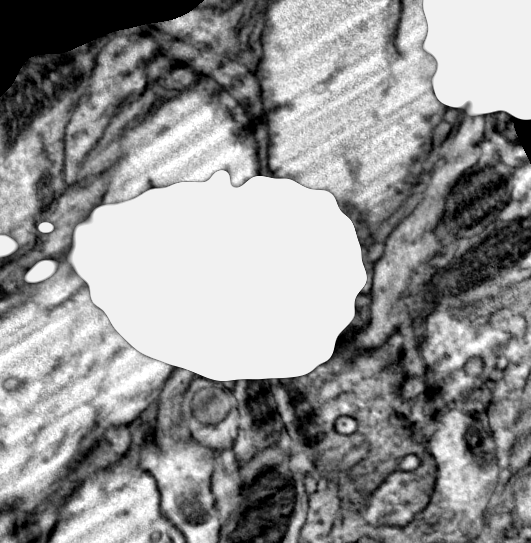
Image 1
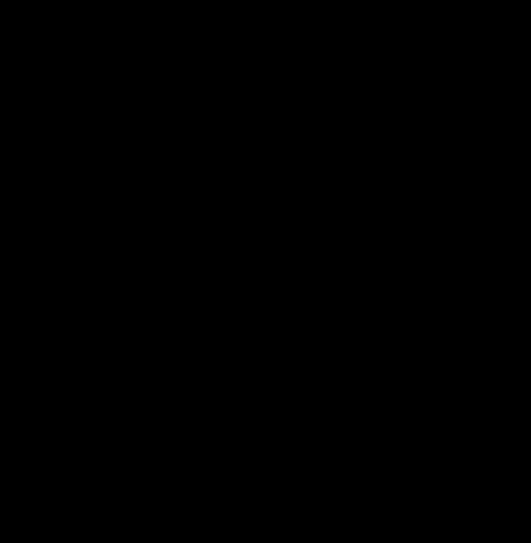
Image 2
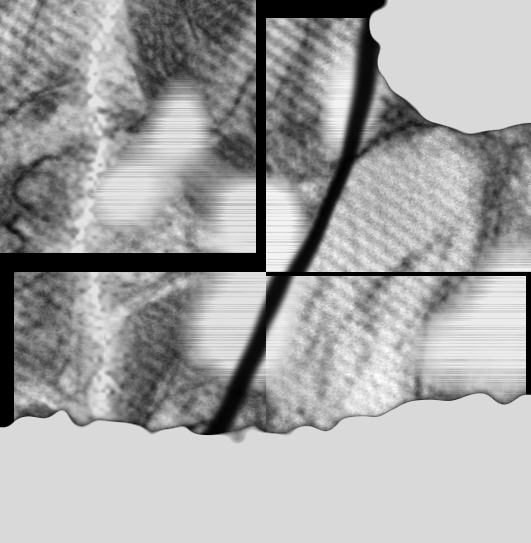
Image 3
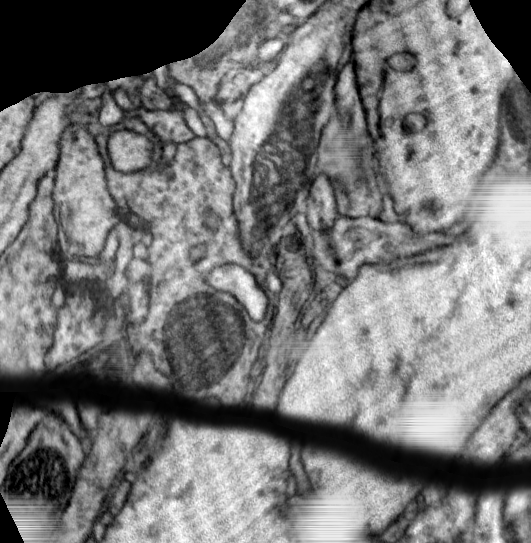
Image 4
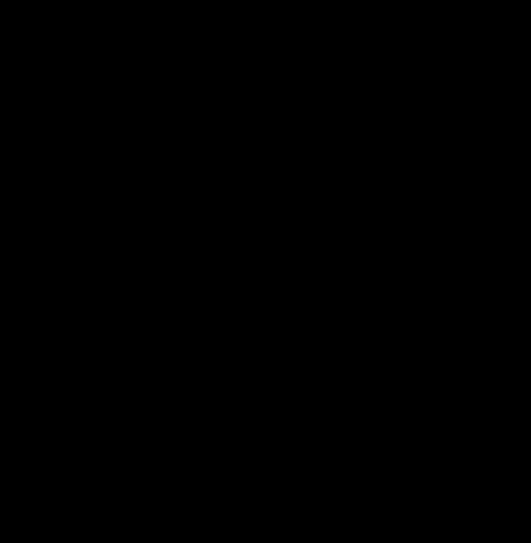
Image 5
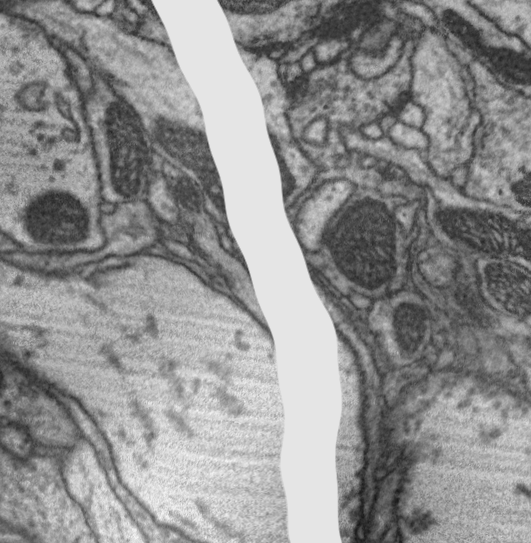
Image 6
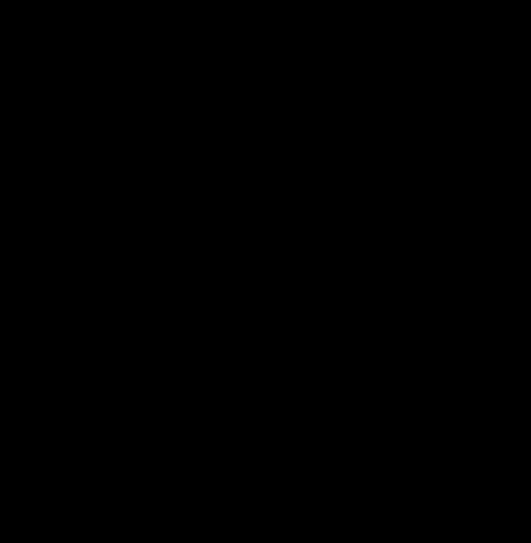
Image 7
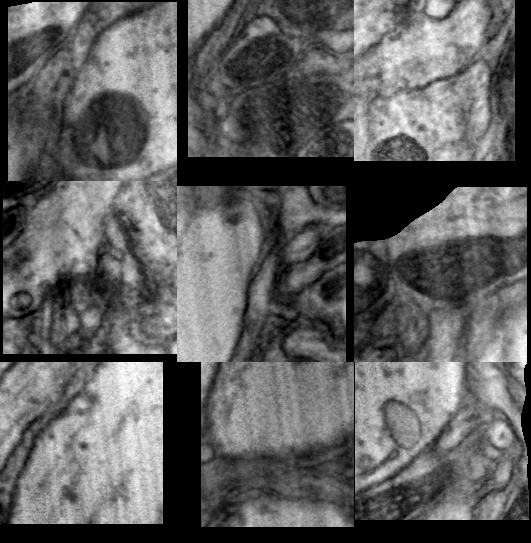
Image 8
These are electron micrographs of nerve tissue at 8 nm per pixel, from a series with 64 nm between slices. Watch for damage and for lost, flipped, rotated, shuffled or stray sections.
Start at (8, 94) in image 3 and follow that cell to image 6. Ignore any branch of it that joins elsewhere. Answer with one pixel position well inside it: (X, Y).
(523, 156)

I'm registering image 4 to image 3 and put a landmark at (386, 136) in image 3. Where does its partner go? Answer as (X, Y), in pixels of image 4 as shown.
(305, 458)

